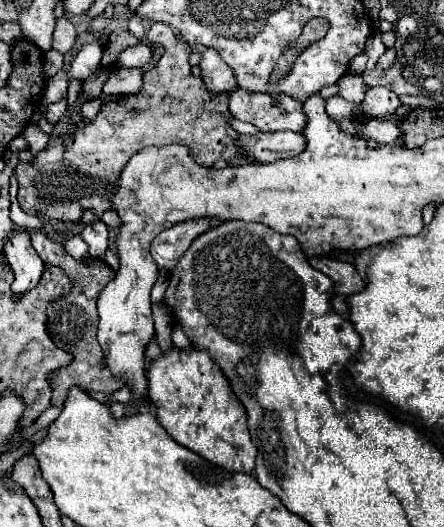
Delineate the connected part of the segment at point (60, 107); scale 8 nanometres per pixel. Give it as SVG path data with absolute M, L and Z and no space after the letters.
M66 100L56 102L56 104L50 104L46 110L48 110L48 112L46 112L48 122L50 122L50 124L56 124L56 122L66 114Z

